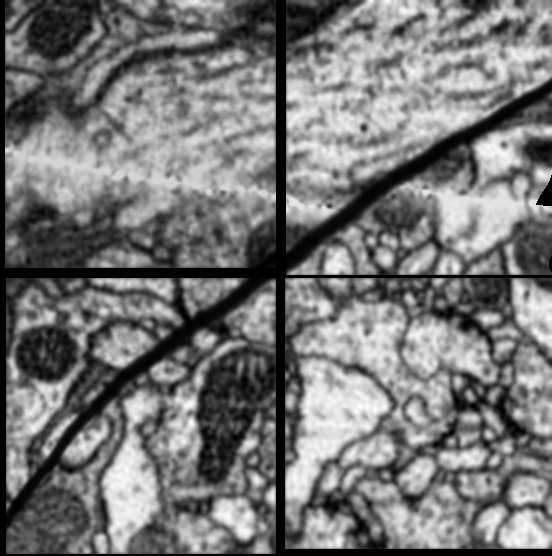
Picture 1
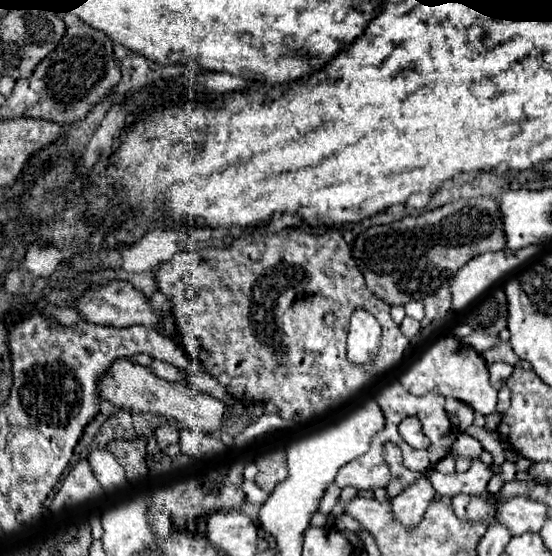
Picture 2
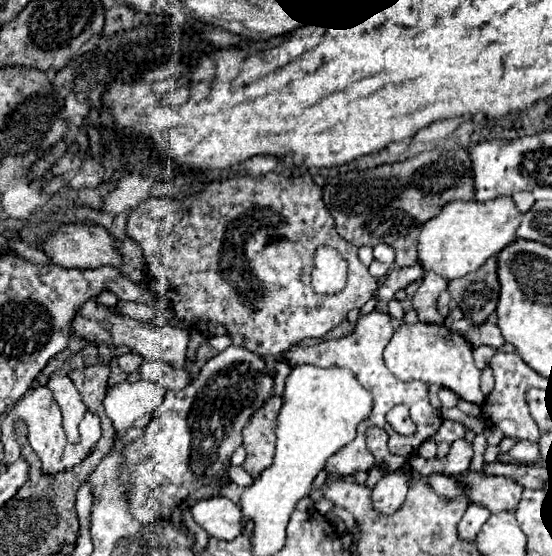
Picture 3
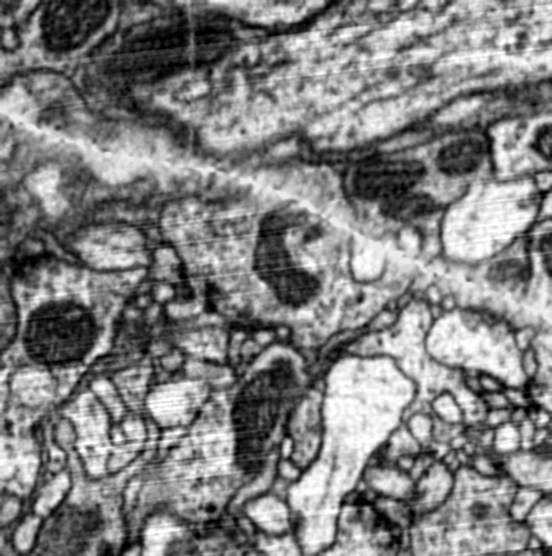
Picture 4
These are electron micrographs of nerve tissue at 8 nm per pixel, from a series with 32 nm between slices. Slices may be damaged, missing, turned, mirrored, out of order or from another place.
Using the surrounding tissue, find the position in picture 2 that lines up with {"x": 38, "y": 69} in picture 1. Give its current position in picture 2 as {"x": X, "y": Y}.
{"x": 54, "y": 115}

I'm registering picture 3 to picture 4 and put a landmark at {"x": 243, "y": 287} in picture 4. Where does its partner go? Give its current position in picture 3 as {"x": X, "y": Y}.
{"x": 204, "y": 291}

